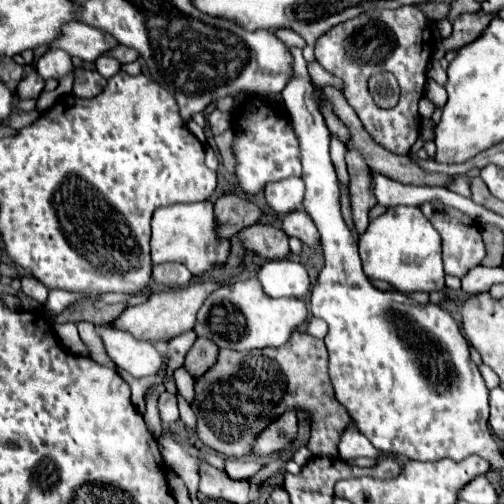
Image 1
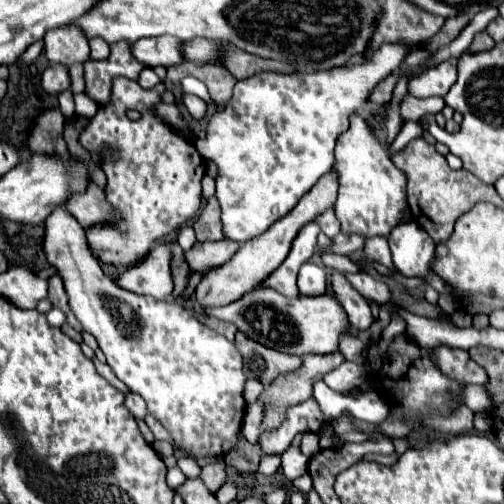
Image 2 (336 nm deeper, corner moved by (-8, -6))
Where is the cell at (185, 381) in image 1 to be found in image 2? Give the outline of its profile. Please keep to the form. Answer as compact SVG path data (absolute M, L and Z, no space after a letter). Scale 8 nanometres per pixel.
M217 457L209 464L202 468L200 478L204 480L204 484L210 488L210 492L216 492L224 480L226 480L226 463L223 457Z

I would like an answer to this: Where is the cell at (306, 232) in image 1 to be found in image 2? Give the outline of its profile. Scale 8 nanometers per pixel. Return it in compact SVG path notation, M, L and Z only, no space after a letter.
M340 270L332 272L332 292L334 292L336 300L342 304L342 308L346 310L350 324L358 330L368 330L370 324L374 322L370 306L368 306L366 298L360 296L352 288L352 284L344 278L344 272L340 272Z

